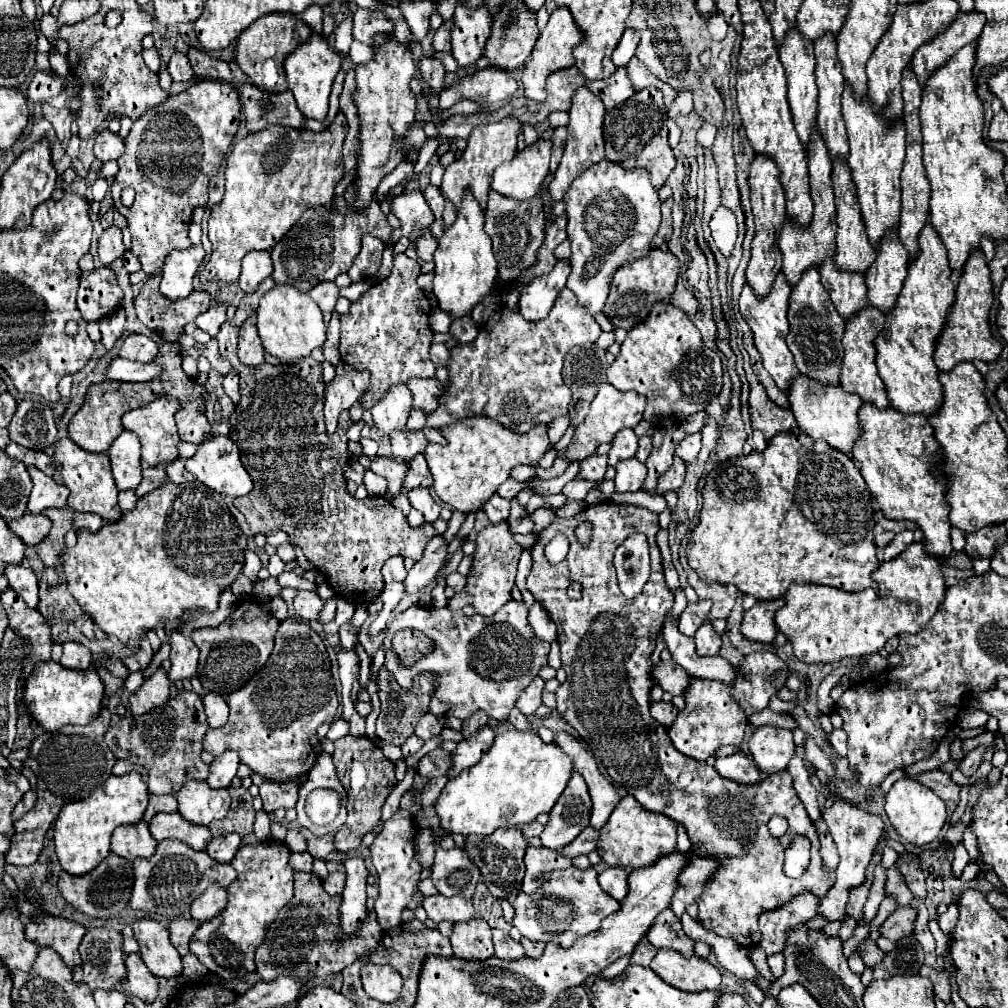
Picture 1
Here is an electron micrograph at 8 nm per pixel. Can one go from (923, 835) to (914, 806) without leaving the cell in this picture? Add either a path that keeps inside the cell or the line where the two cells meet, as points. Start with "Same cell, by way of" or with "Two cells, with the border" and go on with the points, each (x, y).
Same cell, by way of (920, 826)

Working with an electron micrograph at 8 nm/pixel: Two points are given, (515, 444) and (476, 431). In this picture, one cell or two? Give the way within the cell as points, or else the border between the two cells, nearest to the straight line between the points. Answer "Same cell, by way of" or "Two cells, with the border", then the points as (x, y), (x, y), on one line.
Same cell, by way of (490, 439)

